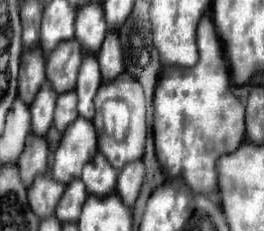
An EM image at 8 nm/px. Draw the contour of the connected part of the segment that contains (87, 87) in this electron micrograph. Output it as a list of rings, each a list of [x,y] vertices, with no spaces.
[[[83,56],[81,68],[79,68],[79,78],[77,78],[77,96],[79,96],[79,116],[93,120],[95,108],[93,108],[93,96],[97,88],[101,86],[99,80],[99,62],[95,56]]]

